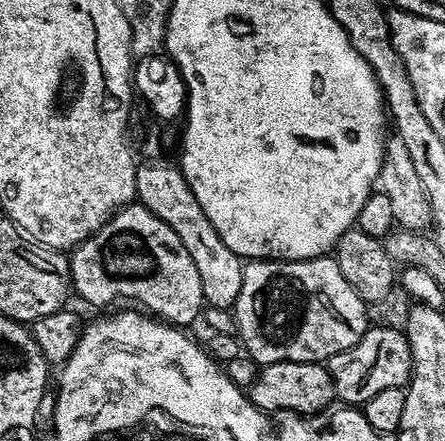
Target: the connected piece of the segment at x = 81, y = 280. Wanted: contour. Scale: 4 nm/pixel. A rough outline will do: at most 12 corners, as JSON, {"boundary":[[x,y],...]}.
{"boundary":[[142,205],[116,210],[69,255],[74,294],[115,295],[194,324],[201,277]]}

